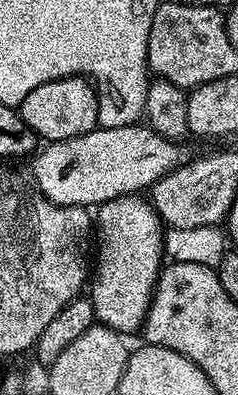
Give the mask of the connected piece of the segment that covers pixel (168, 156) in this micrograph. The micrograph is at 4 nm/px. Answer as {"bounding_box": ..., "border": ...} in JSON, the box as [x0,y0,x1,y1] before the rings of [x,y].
{"bounding_box":[31,123,187,207],"border":[[[145,123],[98,127],[90,133],[75,135],[75,139],[50,141],[38,148],[31,157],[32,184],[56,205],[98,207],[120,196],[152,189],[163,175],[185,164],[187,154],[183,146],[167,140]]]}

